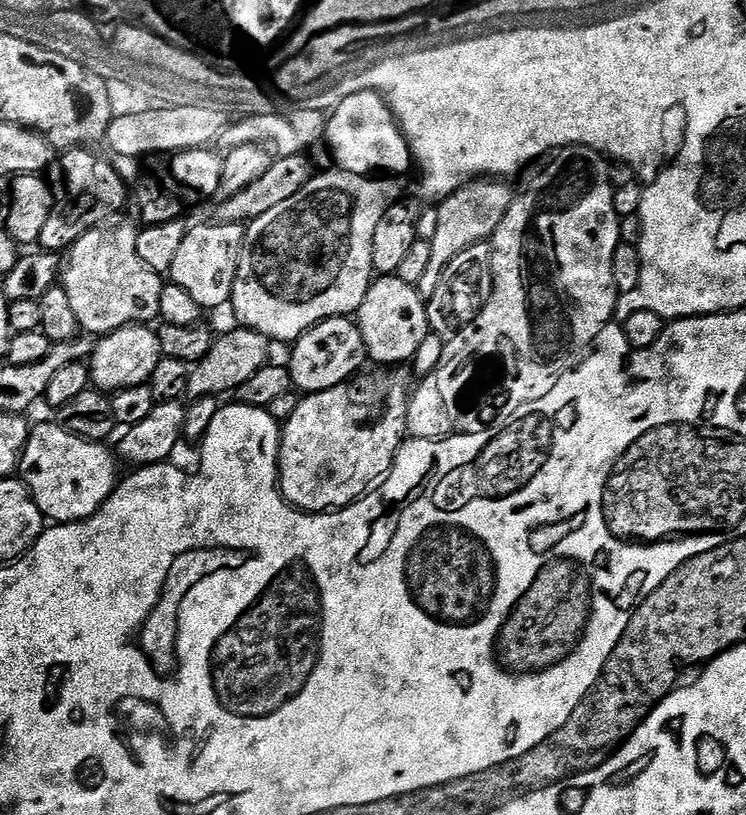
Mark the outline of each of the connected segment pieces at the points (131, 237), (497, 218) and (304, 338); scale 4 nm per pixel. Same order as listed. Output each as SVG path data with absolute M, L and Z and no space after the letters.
M108 222L99 228L92 228L78 242L67 249L66 259L62 264L62 287L66 290L66 298L78 317L81 329L93 337L107 336L108 333L125 328L127 324L153 323L152 319L160 316L160 302L165 281L161 273L150 270L142 258L138 258L138 246L136 245L137 225L116 224Z
M481 178L474 182L465 185L463 188L450 194L448 197L441 199L438 206L440 209L436 212L436 229L430 233L430 239L434 245L434 254L430 258L430 267L422 274L422 282L420 283L420 297L427 302L436 290L442 287L442 279L445 278L447 273L447 267L450 262L463 251L466 251L468 247L472 247L475 244L483 244L494 234L495 230L502 222L502 218L506 216L506 210L510 209L513 199L513 189L508 189L507 183L501 182L496 178Z
M335 316L316 324L310 331L303 332L291 348L292 357L286 360L286 367L292 376L293 385L304 394L330 390L349 383L353 379L351 376L368 360L360 328L355 319L347 316Z

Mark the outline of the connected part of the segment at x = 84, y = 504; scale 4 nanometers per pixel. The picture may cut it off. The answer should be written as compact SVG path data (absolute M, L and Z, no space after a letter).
M54 422L40 424L28 433L28 441L24 452L20 456L18 465L19 479L32 492L36 505L42 510L42 514L49 521L56 524L75 524L77 520L88 520L110 498L112 491L116 489L118 475L116 476L117 457L103 443L94 440L83 440L66 430L62 430Z

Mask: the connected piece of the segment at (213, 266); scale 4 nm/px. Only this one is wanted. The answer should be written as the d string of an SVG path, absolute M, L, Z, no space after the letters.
M200 224L189 227L186 238L182 238L182 246L174 257L174 266L170 273L171 283L182 286L194 302L202 310L208 308L220 308L229 303L234 290L234 278L238 274L238 262L240 251L244 245L245 225L222 224Z

